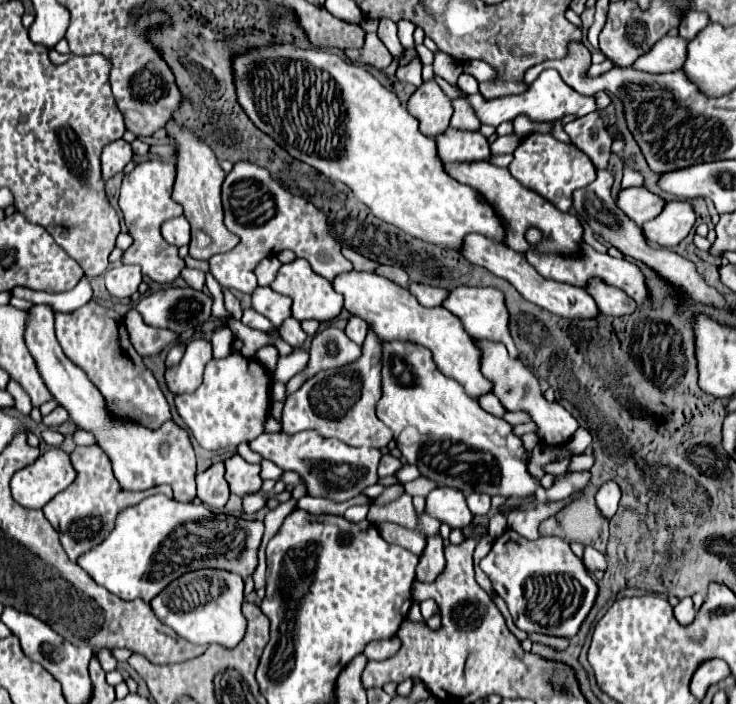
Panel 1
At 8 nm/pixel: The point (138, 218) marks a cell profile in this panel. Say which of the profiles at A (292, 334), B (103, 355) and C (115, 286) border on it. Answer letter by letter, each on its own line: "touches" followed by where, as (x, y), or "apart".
A: apart
B: apart
C: touches (133, 264)

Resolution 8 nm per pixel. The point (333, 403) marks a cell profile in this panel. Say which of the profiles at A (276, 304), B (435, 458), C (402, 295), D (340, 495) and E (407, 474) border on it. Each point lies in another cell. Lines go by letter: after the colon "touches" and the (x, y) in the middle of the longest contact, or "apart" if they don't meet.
A: apart
B: touches (381, 394)
C: touches (375, 334)
D: touches (330, 438)
E: apart

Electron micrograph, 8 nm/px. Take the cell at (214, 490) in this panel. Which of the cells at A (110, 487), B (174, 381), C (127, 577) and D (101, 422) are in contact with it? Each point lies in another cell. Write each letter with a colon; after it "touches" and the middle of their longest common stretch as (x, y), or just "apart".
A: apart
B: apart
C: touches (210, 508)
D: touches (196, 484)

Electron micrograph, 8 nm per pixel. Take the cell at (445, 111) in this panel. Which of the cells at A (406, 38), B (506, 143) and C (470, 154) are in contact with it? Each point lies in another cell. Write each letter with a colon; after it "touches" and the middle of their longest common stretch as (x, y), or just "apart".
A: apart
B: apart
C: touches (441, 132)

